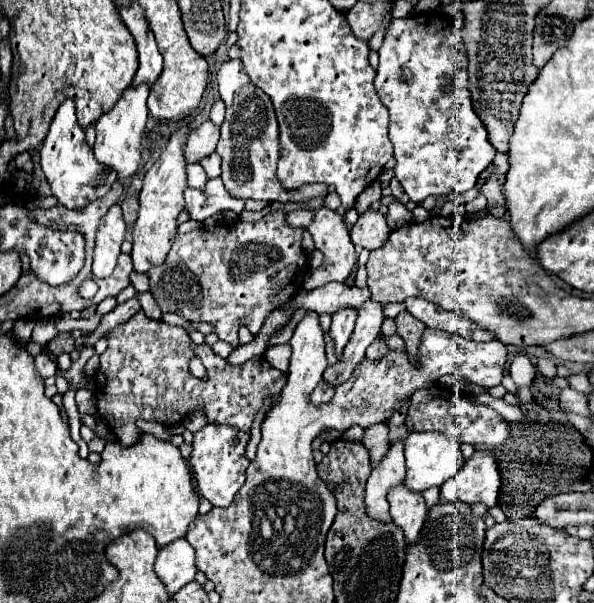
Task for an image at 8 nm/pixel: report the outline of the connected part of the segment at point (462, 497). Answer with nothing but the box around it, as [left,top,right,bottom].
[441,451,501,509]

